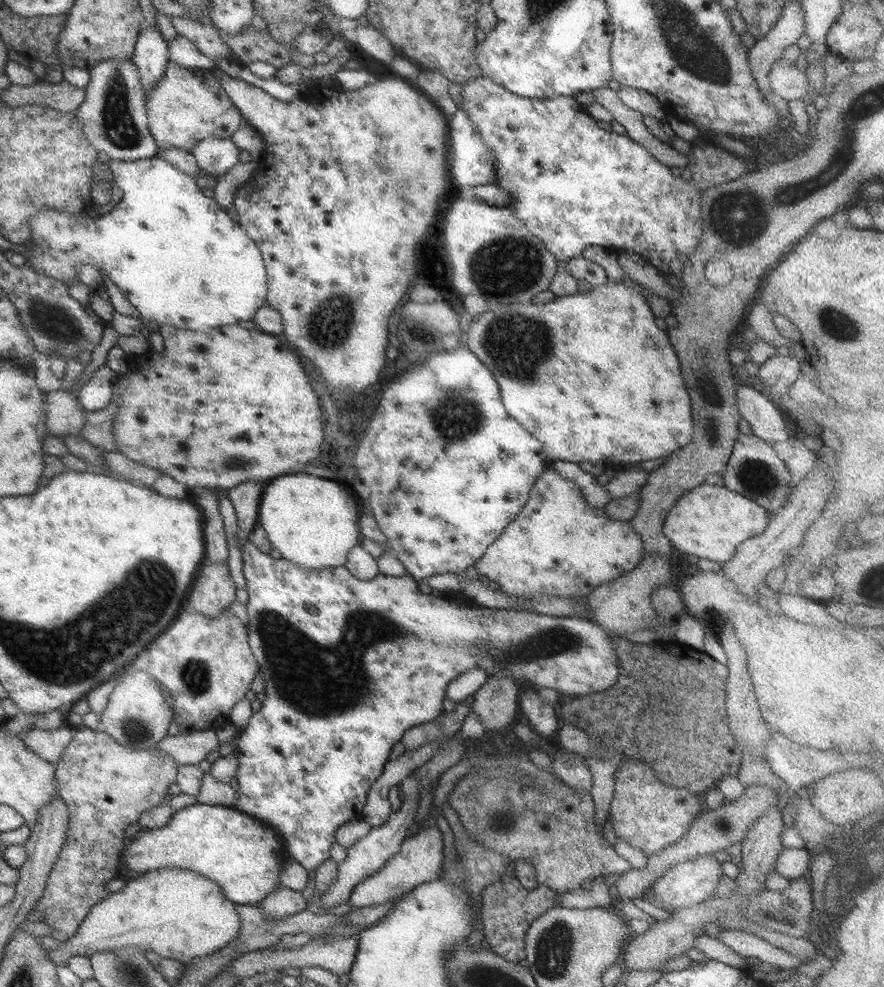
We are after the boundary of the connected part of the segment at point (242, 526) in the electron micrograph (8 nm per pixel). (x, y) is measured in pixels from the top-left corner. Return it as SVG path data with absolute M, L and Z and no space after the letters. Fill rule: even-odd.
M245 481L224 492L231 501L237 517L239 530L236 535L240 550L242 544L249 539L254 527L257 526L258 506L264 484L263 481Z

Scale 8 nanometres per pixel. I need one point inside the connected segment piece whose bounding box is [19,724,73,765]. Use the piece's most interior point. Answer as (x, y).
(48, 745)

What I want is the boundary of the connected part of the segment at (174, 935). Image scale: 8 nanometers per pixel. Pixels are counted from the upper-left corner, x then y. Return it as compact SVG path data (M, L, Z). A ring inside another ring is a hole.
M167 867L161 870L149 870L135 878L124 881L118 892L109 893L102 901L93 905L86 917L78 924L77 930L67 941L48 951L48 958L56 966L66 966L70 956L87 956L102 950L113 950L125 946L134 946L137 950L152 950L161 958L171 958L182 965L194 958L207 956L223 948L240 933L241 921L235 912L235 903L224 897L219 886L183 868Z

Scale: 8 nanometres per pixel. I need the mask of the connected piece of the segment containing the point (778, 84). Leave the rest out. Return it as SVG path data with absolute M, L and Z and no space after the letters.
M780 56L772 63L768 74L771 90L786 102L803 99L808 90L804 70L799 70L793 62Z

